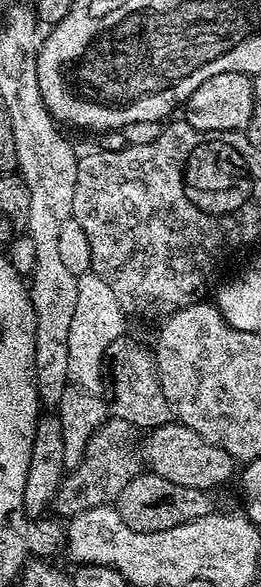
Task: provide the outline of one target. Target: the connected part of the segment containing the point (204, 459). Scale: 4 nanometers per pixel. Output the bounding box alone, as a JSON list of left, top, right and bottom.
[139,421,235,492]

